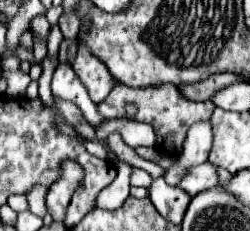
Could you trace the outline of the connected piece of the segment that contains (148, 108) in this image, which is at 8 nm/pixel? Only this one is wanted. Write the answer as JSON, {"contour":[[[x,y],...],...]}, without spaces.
{"contour":[[[116,84],[114,90],[110,92],[110,96],[98,104],[98,110],[104,118],[122,118],[124,116],[124,106],[132,102],[138,106],[138,114],[136,114],[136,122],[146,122],[154,128],[156,132],[156,150],[158,152],[166,152],[170,156],[178,156],[182,152],[182,144],[186,138],[188,128],[194,122],[204,122],[210,120],[216,104],[206,100],[206,102],[192,102],[188,98],[182,96],[182,92],[176,86],[164,84],[160,88],[128,88],[124,84]]]}

